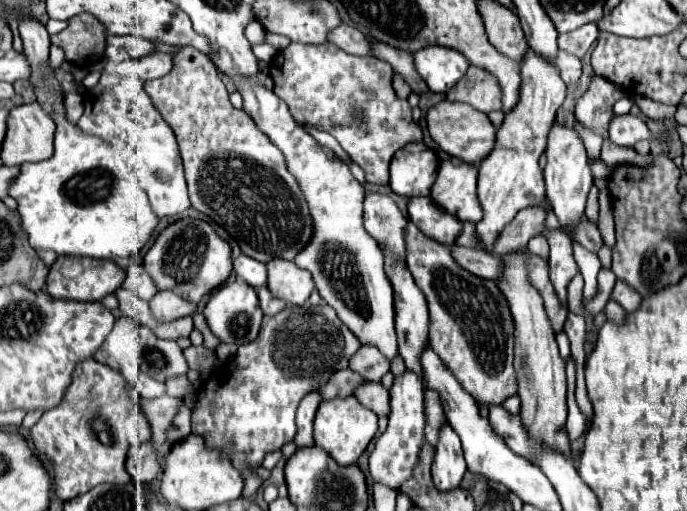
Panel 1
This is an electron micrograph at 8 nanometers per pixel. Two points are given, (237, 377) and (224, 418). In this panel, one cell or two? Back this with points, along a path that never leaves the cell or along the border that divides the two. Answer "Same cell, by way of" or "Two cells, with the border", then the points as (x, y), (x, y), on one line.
Same cell, by way of (227, 396)

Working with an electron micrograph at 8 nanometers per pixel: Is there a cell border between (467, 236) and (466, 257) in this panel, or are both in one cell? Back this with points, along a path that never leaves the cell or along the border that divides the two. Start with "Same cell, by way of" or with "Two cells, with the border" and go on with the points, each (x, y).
Two cells, with the border (456, 243), (460, 246), (479, 248)

